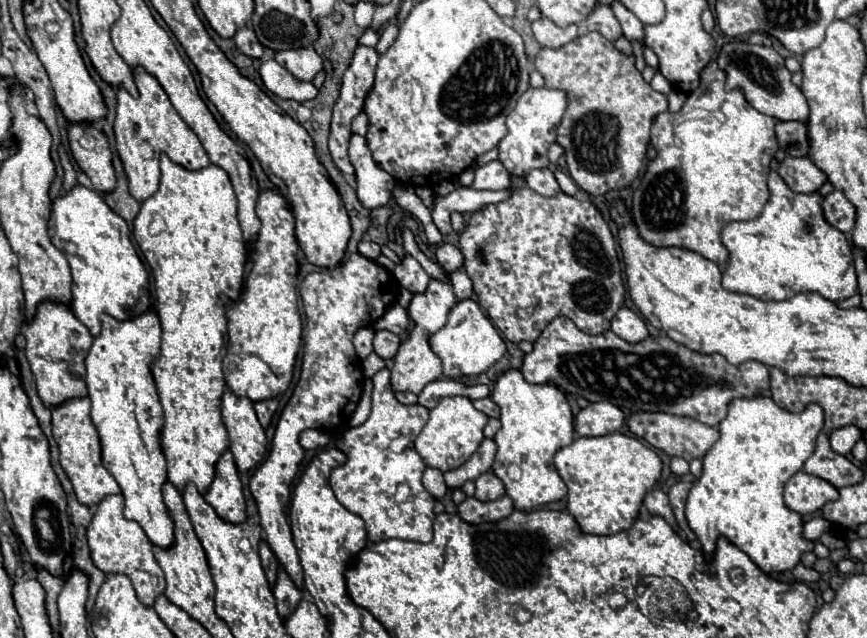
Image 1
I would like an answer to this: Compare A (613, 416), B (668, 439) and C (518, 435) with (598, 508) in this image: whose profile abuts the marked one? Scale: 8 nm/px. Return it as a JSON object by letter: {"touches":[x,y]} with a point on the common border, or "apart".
{"A":{"touches":[597,436]},"B":{"touches":[643,441]},"C":{"touches":[557,470]}}

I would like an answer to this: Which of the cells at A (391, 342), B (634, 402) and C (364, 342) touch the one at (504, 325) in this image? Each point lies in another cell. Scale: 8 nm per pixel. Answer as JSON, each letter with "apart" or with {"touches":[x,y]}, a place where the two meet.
{"A":"apart","B":{"touches":[573,324]},"C":"apart"}

